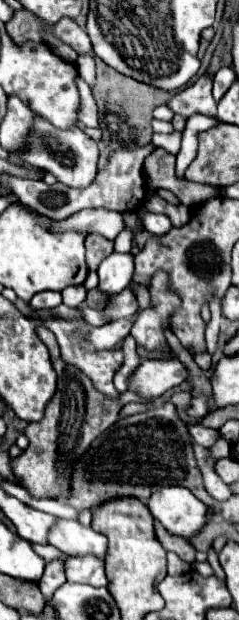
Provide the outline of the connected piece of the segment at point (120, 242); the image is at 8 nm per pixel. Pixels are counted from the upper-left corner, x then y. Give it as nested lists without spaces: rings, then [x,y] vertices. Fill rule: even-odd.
[[[140,221],[140,227],[138,229],[124,229],[116,239],[114,239],[114,251],[118,251],[118,253],[128,253],[130,251],[130,247],[132,247],[132,233],[134,231],[142,231],[144,227],[142,227],[142,221]]]

